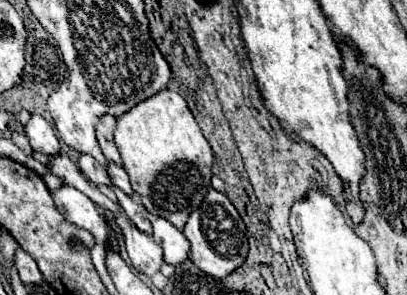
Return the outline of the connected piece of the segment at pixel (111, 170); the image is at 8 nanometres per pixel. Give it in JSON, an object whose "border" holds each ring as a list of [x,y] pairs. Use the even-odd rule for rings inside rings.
{"border":[[[109,162],[109,164],[107,164],[107,174],[109,174],[111,182],[113,182],[117,188],[121,188],[125,194],[133,196],[133,190],[131,190],[131,184],[129,184],[129,176],[127,176],[127,172],[125,172],[121,166],[117,166],[115,162]]]}

